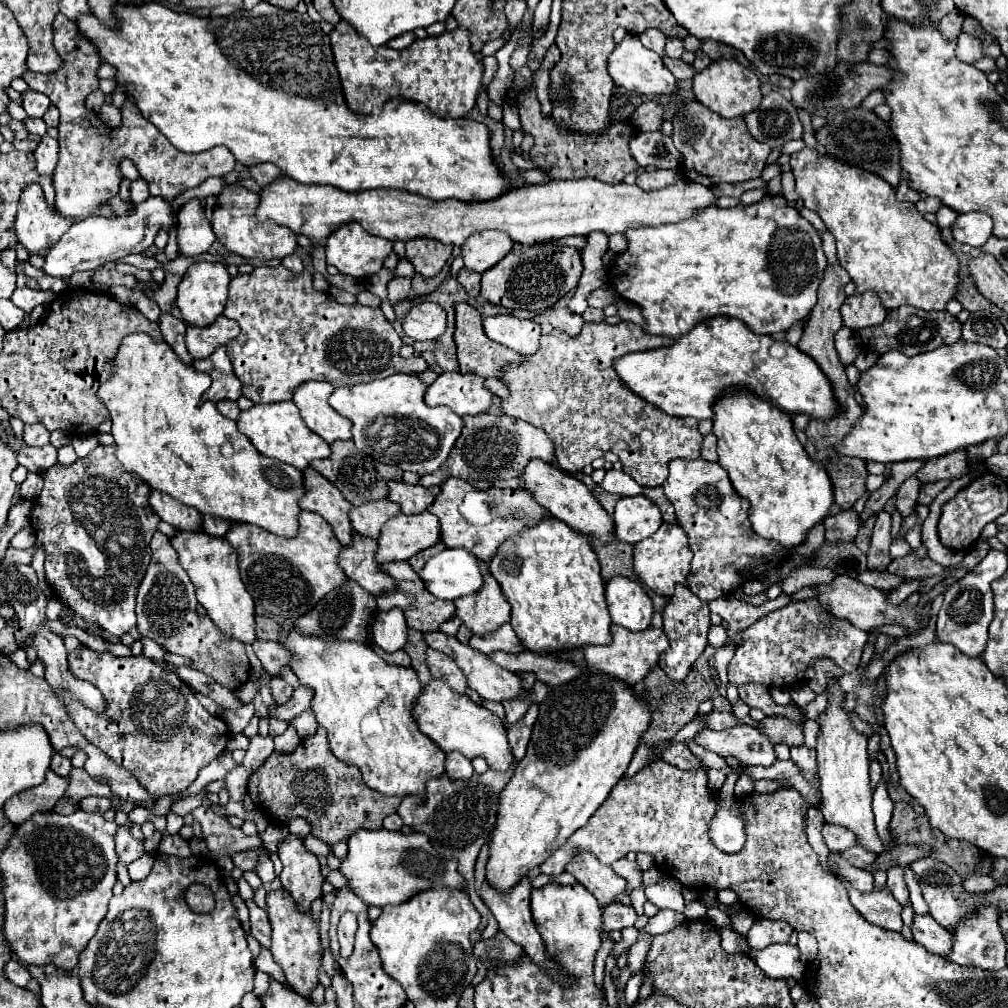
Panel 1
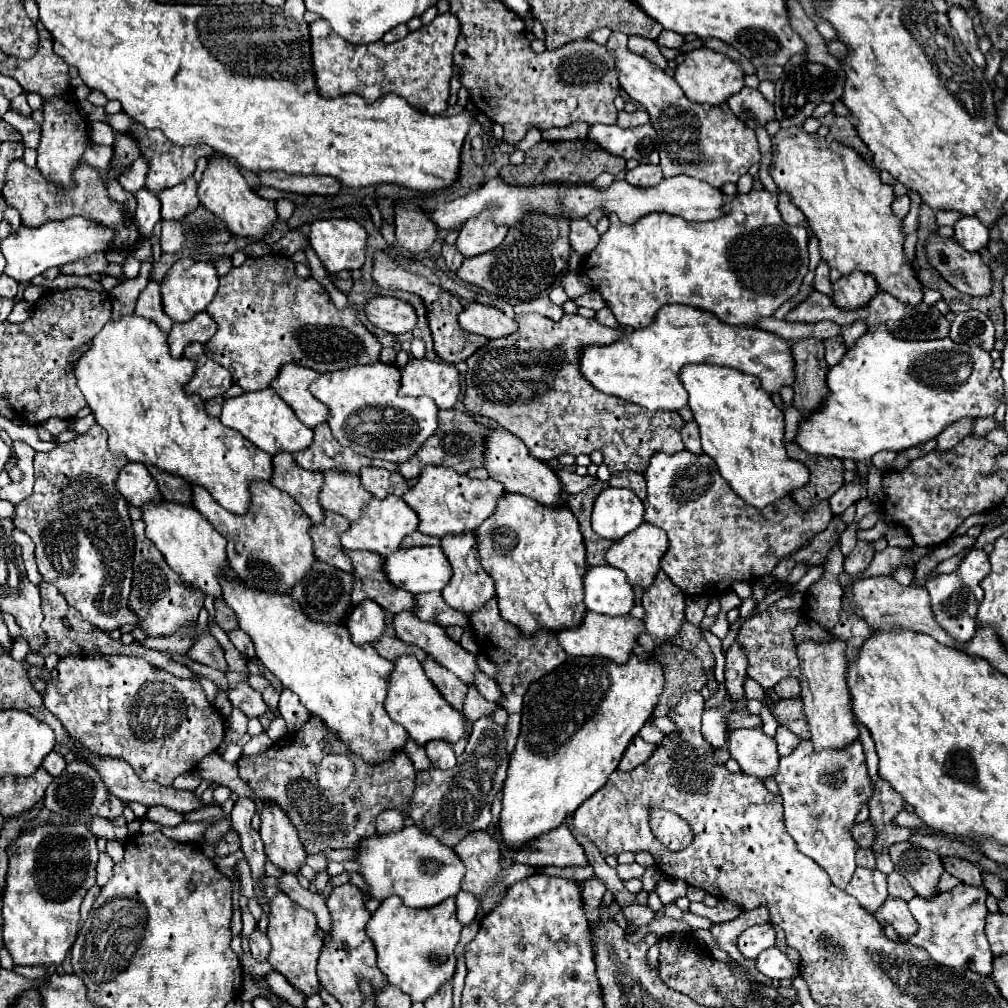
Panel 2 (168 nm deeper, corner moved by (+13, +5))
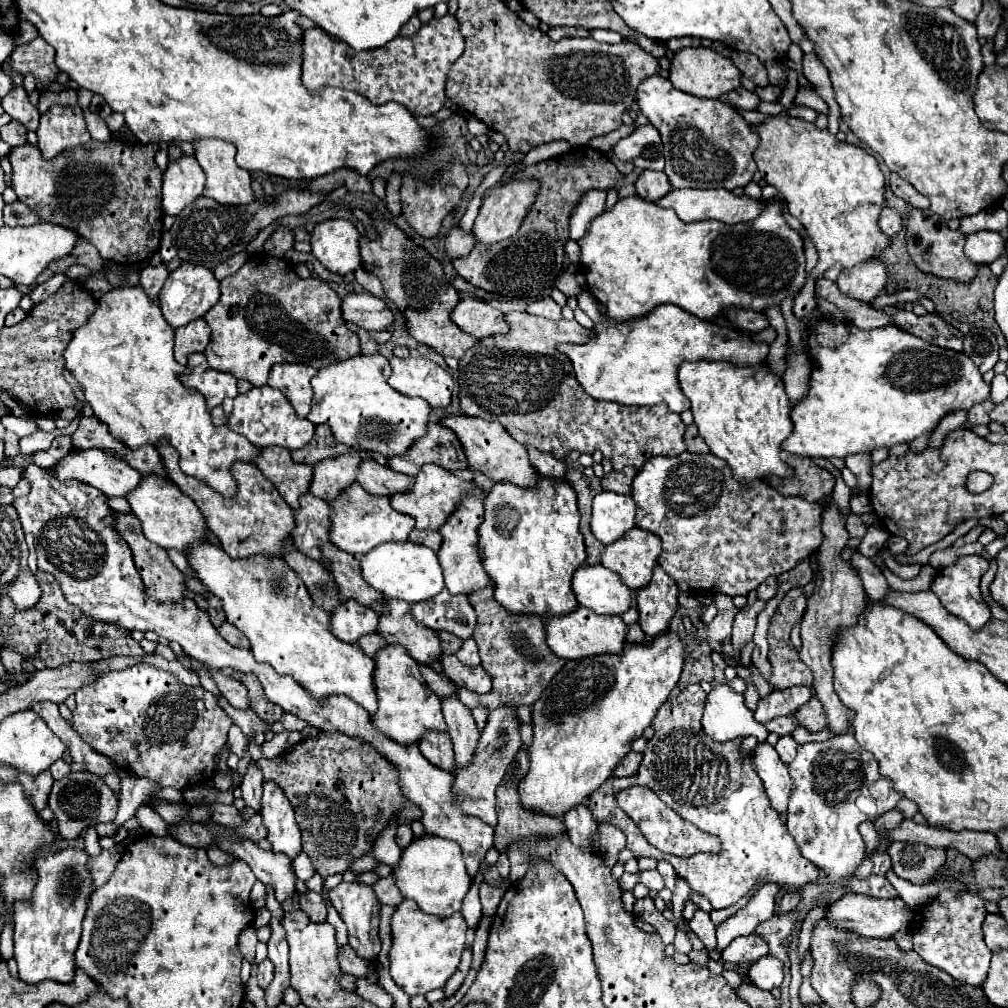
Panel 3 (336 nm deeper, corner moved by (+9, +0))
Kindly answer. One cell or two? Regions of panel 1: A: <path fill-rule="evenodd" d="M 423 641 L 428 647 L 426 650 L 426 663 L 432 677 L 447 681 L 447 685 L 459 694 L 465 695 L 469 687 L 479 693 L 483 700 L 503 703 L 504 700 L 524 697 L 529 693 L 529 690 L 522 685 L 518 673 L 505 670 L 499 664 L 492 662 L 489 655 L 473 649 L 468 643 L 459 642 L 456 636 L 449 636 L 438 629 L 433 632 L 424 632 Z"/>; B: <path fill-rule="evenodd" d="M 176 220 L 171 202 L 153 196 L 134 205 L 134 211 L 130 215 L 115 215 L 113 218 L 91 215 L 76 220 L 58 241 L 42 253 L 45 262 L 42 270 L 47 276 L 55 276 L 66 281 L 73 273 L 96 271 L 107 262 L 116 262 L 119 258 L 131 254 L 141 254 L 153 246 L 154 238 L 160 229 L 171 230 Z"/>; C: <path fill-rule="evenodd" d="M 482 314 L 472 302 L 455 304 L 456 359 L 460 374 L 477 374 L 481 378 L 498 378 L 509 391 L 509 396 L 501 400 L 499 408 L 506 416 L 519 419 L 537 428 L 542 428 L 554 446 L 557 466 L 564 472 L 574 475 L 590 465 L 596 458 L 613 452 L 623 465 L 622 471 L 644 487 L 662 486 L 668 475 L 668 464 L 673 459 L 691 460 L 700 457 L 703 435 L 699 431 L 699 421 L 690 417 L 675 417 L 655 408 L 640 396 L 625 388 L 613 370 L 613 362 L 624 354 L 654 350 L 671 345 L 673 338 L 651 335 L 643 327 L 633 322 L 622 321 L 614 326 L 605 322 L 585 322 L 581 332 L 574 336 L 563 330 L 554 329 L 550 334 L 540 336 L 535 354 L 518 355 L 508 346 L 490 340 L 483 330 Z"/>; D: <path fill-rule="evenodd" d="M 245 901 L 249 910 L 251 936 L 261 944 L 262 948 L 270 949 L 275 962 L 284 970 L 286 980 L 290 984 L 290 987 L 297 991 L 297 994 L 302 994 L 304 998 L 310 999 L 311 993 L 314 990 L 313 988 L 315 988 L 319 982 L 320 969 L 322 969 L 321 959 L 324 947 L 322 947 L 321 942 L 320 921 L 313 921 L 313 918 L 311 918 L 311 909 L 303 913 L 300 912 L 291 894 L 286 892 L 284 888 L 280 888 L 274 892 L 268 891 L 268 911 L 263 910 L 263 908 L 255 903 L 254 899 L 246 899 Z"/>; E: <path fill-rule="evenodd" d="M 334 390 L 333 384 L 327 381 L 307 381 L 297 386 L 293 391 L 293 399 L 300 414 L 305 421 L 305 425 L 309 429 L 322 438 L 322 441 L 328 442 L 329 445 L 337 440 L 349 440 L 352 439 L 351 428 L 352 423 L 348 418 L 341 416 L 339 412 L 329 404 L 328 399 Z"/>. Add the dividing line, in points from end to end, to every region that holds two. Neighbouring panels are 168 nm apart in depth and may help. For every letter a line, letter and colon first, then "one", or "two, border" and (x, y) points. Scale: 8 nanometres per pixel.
A: two, border (428, 648), (432, 647), (446, 653), (464, 673), (468, 686)
B: one
C: two, border (522, 356), (520, 362), (505, 363), (499, 369), (498, 377)
D: two, border (268, 911), (267, 917), (271, 929), (270, 948)
E: one

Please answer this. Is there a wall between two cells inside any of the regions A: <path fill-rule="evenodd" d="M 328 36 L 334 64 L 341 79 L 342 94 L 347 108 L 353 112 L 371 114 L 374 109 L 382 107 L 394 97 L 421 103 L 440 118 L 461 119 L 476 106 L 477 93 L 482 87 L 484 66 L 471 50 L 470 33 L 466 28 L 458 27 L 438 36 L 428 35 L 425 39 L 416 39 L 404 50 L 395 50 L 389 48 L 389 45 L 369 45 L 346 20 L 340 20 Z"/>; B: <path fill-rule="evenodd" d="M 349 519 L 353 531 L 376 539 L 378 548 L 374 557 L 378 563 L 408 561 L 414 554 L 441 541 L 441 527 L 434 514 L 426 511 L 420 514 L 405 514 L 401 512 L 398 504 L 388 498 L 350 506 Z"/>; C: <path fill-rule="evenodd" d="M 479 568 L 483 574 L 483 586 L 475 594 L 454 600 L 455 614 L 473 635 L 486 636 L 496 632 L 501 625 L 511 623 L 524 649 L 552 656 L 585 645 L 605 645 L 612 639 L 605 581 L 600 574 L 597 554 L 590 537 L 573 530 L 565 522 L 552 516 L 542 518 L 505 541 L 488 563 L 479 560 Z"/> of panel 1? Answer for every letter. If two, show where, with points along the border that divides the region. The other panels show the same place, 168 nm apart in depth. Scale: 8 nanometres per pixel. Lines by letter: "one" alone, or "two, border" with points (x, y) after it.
A: one
B: two, border (400, 512), (394, 514), (380, 528), (377, 538)
C: two, border (488, 562), (488, 570), (499, 584), (510, 606), (510, 622)

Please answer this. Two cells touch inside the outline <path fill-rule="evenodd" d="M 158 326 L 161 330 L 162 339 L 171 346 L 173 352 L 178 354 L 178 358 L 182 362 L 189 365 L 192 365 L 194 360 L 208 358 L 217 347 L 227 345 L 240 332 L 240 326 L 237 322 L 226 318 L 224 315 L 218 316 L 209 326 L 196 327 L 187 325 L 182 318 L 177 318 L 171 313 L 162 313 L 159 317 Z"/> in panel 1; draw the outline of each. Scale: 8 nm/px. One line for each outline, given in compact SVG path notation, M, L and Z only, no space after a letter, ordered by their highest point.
M162 313L159 317L158 326L161 330L162 339L171 346L173 352L178 354L178 358L185 364L192 365L194 359L187 352L186 331L187 324L182 318L177 318L171 313Z
M218 316L209 326L187 326L186 347L194 360L208 358L210 354L222 345L239 335L240 326L226 316Z

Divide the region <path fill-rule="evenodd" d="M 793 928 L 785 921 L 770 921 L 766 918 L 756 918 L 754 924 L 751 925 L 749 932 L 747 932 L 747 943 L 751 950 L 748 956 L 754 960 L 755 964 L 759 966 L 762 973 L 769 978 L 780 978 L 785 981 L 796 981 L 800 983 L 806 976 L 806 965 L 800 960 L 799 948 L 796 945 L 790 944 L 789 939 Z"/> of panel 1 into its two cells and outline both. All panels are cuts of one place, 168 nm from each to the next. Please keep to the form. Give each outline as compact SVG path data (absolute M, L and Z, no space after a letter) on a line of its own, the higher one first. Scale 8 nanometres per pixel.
M756 918L747 932L747 943L751 952L764 950L771 945L789 943L793 928L785 921L770 921Z
M794 944L771 945L764 950L750 952L748 956L766 977L800 983L806 976L807 966L801 962L799 948Z

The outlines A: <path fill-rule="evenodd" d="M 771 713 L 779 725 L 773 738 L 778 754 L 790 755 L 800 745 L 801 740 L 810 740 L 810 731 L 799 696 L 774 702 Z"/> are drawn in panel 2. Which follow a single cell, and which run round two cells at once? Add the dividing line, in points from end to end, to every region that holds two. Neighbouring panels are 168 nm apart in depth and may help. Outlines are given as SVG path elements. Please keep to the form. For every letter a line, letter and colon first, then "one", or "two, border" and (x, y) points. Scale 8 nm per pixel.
A: two, border (779, 726), (785, 726), (800, 740)

